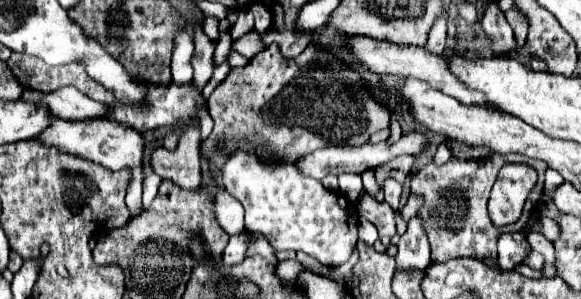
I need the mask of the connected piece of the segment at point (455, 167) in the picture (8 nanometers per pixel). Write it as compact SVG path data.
M494 153L492 157L486 157L486 159L468 159L468 161L450 157L450 161L446 161L444 165L436 167L436 163L430 161L424 169L414 173L412 193L418 193L424 197L424 205L420 207L418 215L422 217L424 227L428 231L434 263L444 263L444 261L456 259L456 257L478 257L478 259L486 259L486 261L498 259L496 237L500 235L500 231L496 231L496 225L492 223L492 219L486 211L486 203L488 203L488 193L496 181L500 167L504 167L510 161L512 163L518 163L518 161L528 163L538 173L538 181L532 187L532 193L528 195L522 217L514 225L508 225L506 233L516 233L516 231L524 231L524 225L528 223L528 219L536 217L540 213L544 171L548 167L544 161L528 159L528 157L522 157L516 153L512 153L512 155Z

